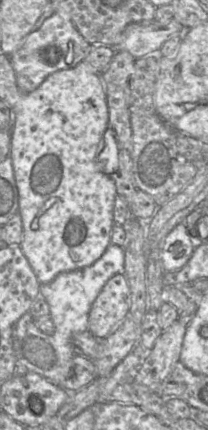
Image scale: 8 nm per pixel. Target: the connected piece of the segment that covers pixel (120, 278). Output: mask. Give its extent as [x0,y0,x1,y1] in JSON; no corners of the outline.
[88,274,131,339]

